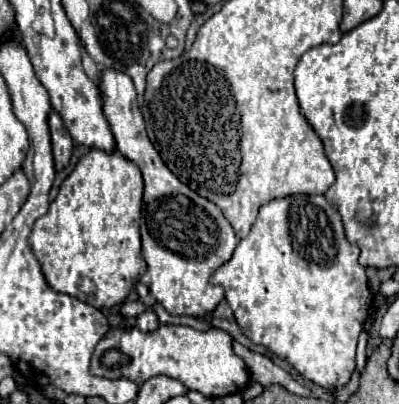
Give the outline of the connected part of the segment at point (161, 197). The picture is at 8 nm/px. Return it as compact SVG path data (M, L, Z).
M102 69L100 83L102 111L116 137L116 147L126 159L138 165L144 177L140 233L142 257L148 263L148 269L140 277L140 283L150 289L150 295L170 315L204 317L212 313L216 305L224 299L224 289L220 285L212 285L210 277L220 265L224 265L232 257L238 237L214 203L188 189L164 165L146 135L146 125L138 107L138 95L132 79L118 69Z

